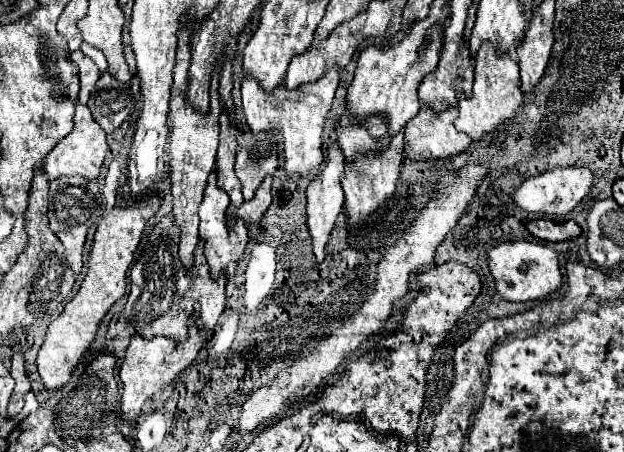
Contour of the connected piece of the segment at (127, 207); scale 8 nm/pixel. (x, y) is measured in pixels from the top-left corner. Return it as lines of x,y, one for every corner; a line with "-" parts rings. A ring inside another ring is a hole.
153,195
153,199
141,199
141,203
125,203
117,199
117,205
99,223
89,255
89,269
81,283
81,289
65,305
63,313
49,325
45,341
37,355
37,371
47,391
57,391
69,383
73,369
77,367
83,353
91,347
93,339
97,337
99,323
103,321
105,313
111,309
113,303
117,303
125,295
127,271
133,265
135,249
141,241
147,219
157,213
159,203
161,197
157,195

